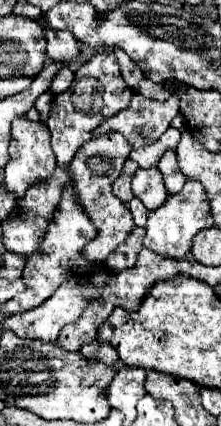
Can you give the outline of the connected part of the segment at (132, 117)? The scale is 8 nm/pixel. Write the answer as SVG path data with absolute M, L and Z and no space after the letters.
M166 82L166 86L170 86L174 90L174 94L170 94L168 100L152 100L152 98L142 98L142 94L134 92L130 106L126 110L120 110L118 114L114 114L114 118L108 118L106 122L102 122L102 126L98 126L98 130L94 130L92 138L100 138L102 134L110 134L110 132L120 132L124 134L124 138L130 142L130 146L136 150L140 146L148 146L154 144L170 126L170 122L174 120L174 116L180 114L178 110L178 96L182 96L182 84L180 82Z

